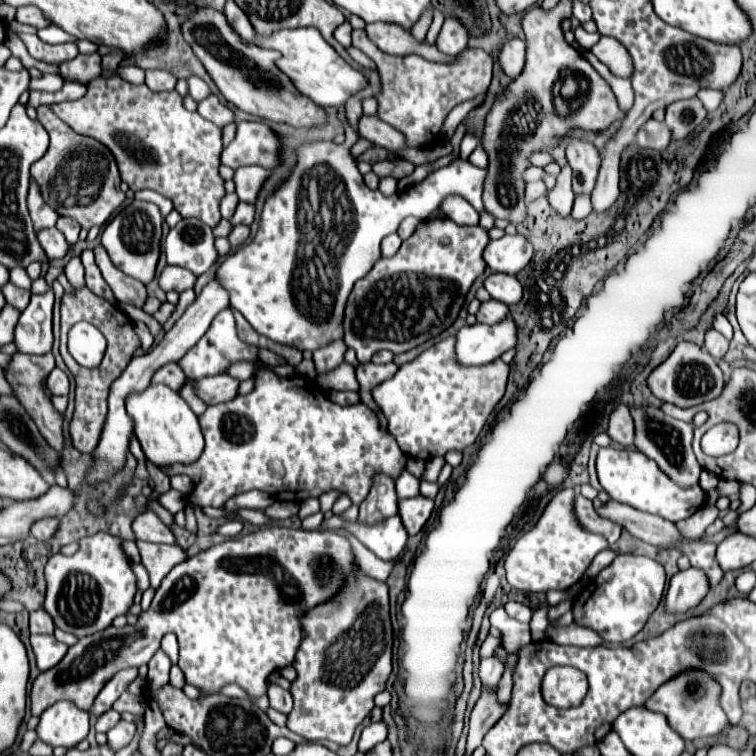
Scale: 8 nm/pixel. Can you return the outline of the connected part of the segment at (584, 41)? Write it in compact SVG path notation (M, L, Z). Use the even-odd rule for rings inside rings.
M578 27L578 29L574 31L574 35L576 35L576 43L578 43L582 49L592 49L592 47L596 45L596 41L600 39L598 33L586 33L582 27Z

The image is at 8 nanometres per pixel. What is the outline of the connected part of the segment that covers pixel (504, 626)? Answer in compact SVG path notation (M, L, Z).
M498 607L496 611L492 611L490 615L490 623L492 627L500 629L502 633L502 645L504 649L510 653L518 653L522 647L526 647L530 643L530 627L528 623L518 623L516 619L512 619L504 607Z

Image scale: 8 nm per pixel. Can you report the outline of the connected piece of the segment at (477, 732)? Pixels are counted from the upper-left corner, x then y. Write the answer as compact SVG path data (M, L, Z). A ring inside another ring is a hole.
M482 691L474 711L470 713L470 731L468 731L468 755L482 743L482 737L488 729L506 713L508 703L500 703L498 695L492 691Z

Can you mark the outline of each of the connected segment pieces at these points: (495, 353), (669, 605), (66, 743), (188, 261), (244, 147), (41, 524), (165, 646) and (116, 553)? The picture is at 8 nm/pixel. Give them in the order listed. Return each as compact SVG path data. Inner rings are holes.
M508 317L496 325L466 325L456 335L456 361L462 367L488 365L516 345L516 325Z
M694 567L686 571L678 571L670 579L670 587L664 597L664 611L670 615L686 613L700 605L704 595L708 593L708 581L702 571L694 571Z
M62 701L40 717L40 723L36 727L38 739L44 741L50 747L66 747L72 749L76 747L82 739L88 735L88 711L80 711L74 703Z
M182 219L170 229L164 241L164 253L168 265L184 267L194 275L202 275L218 259L212 229L198 219Z
M240 121L236 137L224 147L220 163L232 169L244 165L260 165L272 169L278 165L278 139L262 121Z
M42 519L36 521L36 525L32 525L32 537L36 537L38 541L50 541L52 535L56 535L60 527L60 519Z
M168 633L164 639L162 639L162 651L170 657L170 661L176 665L178 663L178 641L176 641L176 635L174 633Z
M96 533L80 539L80 549L74 555L56 553L48 559L44 609L58 629L76 635L78 639L88 637L104 631L118 615L128 611L136 595L136 577L128 567L128 557L120 549L120 543L118 537Z

